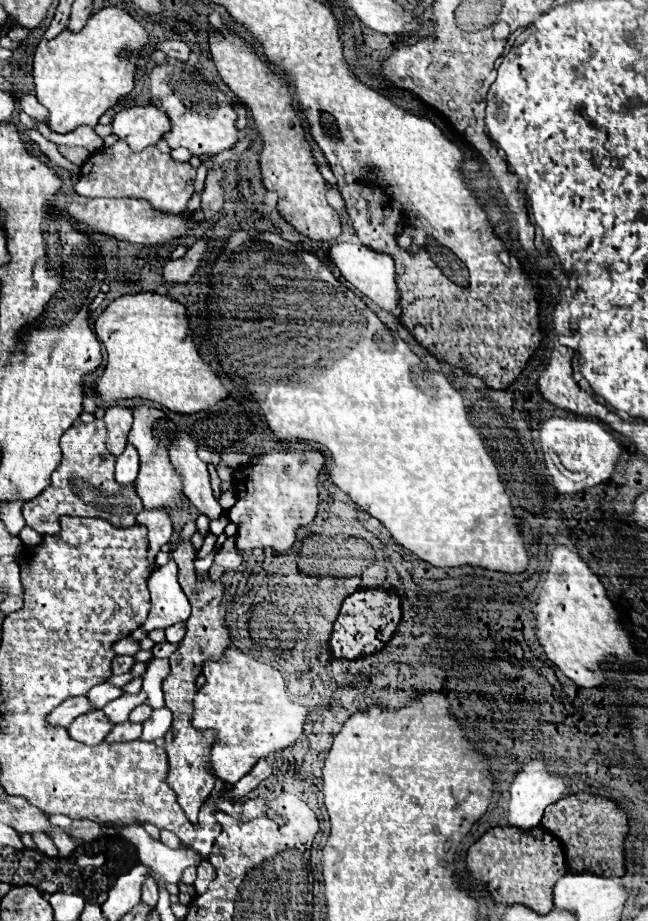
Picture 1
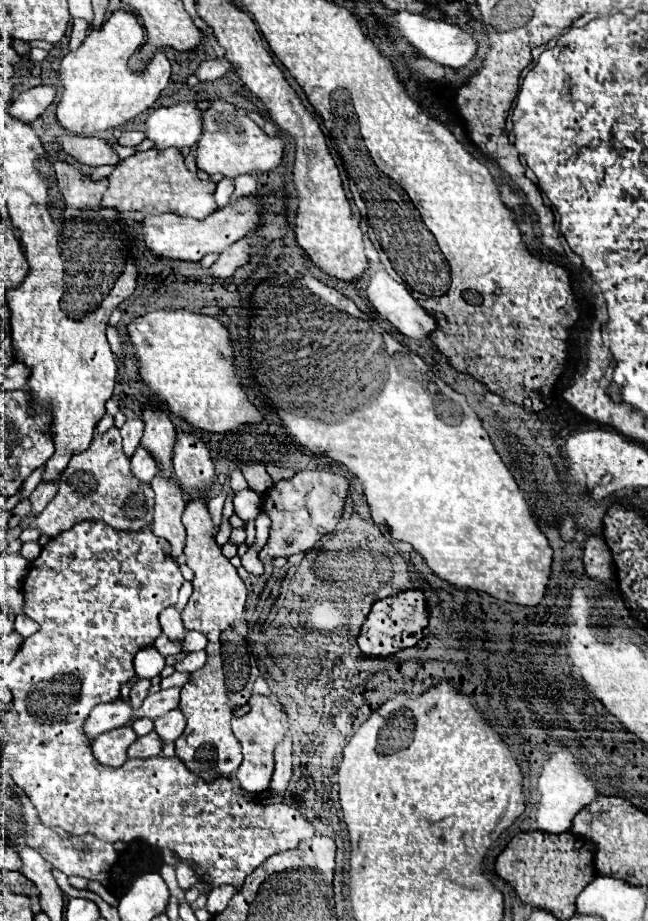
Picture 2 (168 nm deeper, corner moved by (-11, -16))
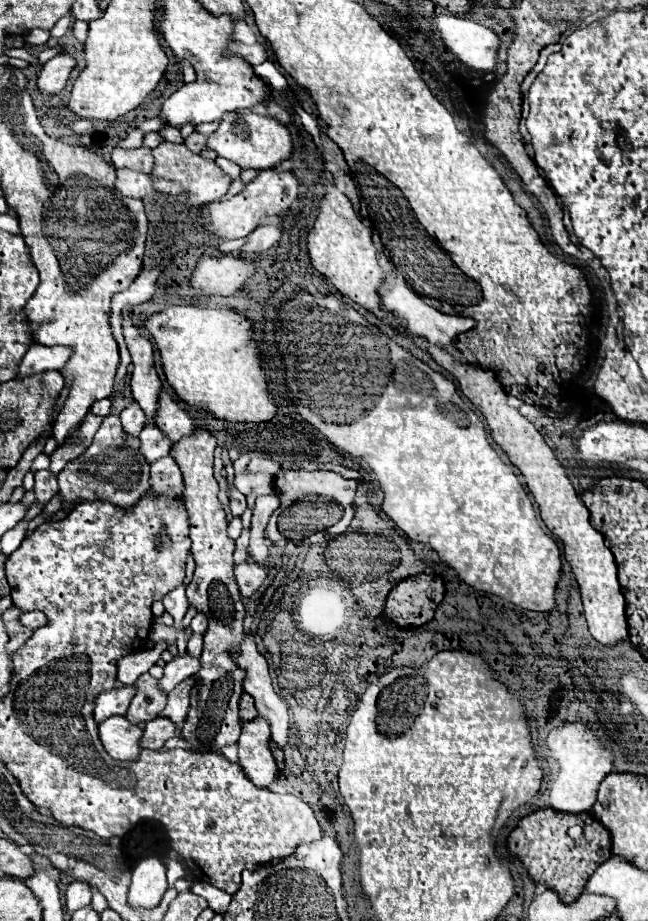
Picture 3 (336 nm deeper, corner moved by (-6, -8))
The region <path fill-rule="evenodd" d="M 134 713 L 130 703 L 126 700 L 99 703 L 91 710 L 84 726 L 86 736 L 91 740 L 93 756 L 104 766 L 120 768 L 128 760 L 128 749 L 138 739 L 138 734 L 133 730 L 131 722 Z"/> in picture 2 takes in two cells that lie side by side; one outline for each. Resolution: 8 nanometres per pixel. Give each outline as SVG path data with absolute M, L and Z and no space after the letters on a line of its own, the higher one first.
M115 700L115 702L99 703L91 710L84 726L86 736L90 740L99 734L128 726L133 721L134 713L130 703L126 700Z
M131 724L108 730L91 740L93 756L104 766L120 768L128 760L128 749L137 739Z

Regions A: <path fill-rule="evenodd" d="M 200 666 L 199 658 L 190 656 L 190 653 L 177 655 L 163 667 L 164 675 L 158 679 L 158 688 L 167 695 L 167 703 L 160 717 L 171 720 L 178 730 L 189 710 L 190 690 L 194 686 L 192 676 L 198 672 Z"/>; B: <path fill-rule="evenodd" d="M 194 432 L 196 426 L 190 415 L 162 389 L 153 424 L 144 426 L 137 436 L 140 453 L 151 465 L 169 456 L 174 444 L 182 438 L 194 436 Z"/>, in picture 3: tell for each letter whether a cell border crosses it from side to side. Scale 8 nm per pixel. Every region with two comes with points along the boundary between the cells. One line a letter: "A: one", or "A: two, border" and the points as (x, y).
A: two, border (191, 677), (189, 676), (180, 681), (167, 695)
B: two, border (153, 422), (163, 433), (173, 444)

